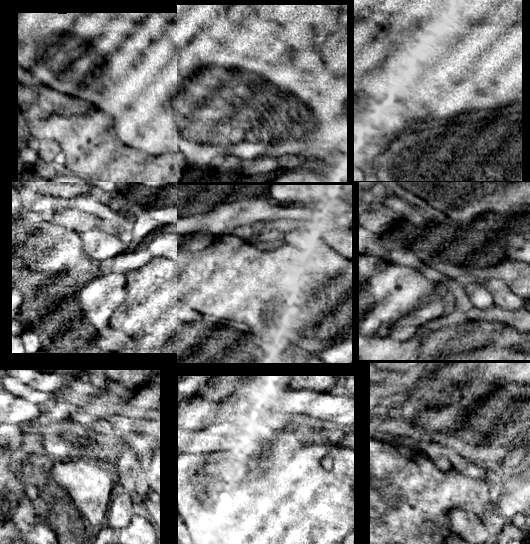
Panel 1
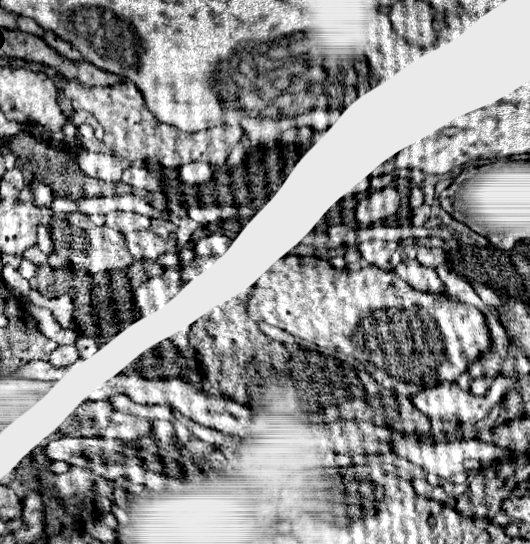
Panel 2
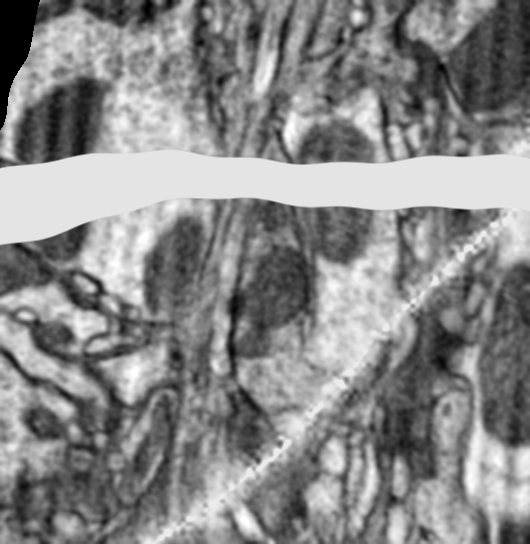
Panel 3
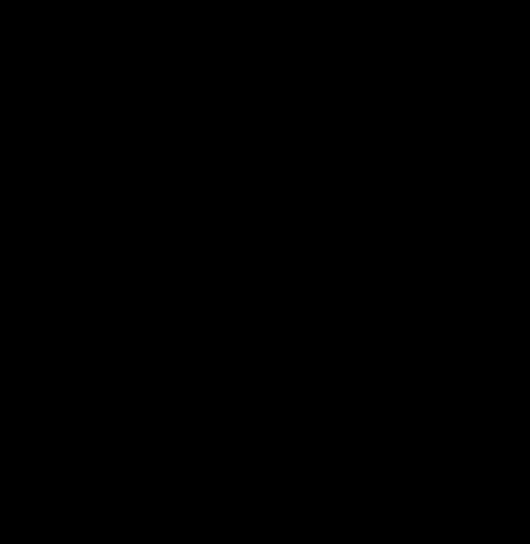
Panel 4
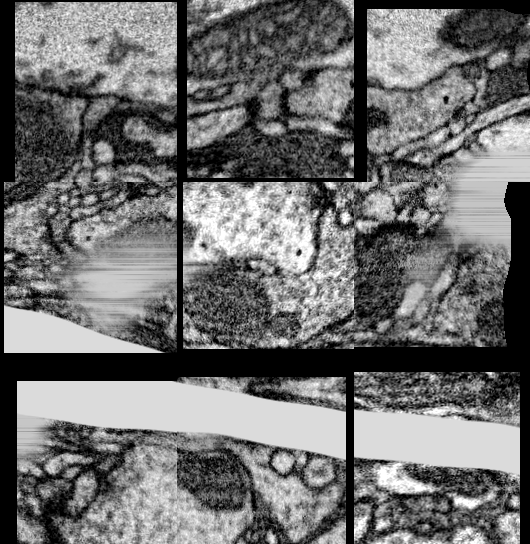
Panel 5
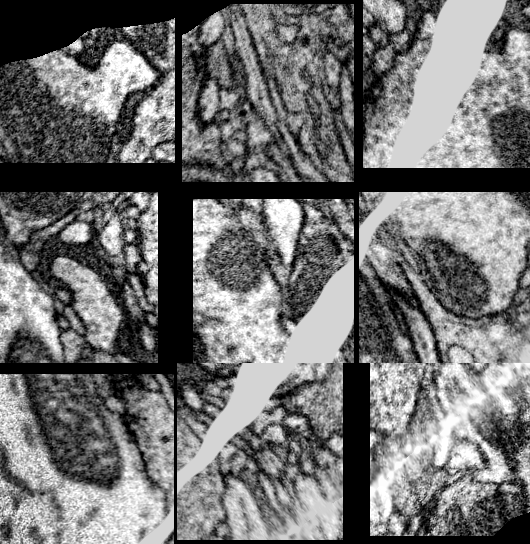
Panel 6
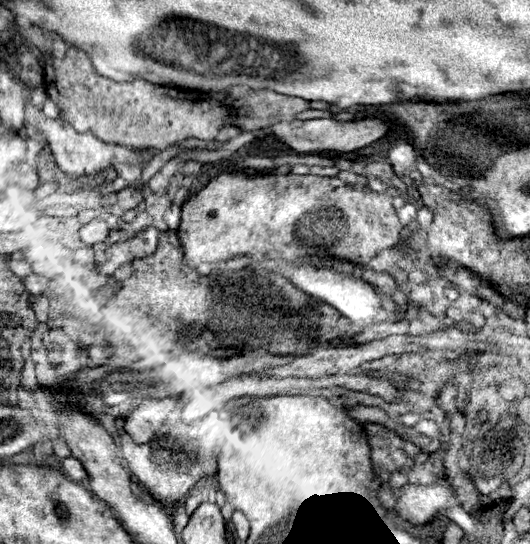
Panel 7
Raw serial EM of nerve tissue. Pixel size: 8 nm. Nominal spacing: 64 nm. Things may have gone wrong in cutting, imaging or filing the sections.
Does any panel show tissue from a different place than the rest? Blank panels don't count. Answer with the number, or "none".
none

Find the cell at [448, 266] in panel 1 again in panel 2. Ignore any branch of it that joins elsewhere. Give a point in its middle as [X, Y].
[493, 300]

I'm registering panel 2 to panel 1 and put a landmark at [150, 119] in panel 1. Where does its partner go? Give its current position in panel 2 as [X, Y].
[192, 96]

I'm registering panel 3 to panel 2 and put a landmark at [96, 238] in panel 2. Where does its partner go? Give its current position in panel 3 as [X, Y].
[332, 502]

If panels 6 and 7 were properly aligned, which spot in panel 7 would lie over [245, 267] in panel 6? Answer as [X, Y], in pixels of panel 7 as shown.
[318, 240]

